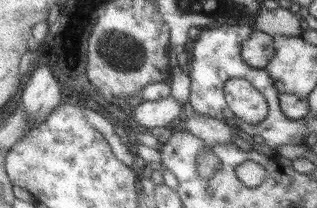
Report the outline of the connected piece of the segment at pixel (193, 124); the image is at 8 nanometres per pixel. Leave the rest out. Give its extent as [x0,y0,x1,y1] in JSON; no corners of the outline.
[183,111,237,147]

